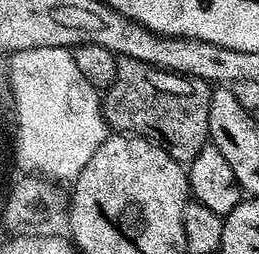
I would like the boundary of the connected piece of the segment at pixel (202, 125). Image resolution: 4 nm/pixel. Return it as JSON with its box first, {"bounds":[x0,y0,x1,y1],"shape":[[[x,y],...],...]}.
{"bounds":[101,56,212,166],"shape":[[[128,56],[117,59],[117,74],[113,82],[101,96],[103,118],[108,129],[119,134],[142,136],[151,140],[158,148],[170,154],[180,164],[186,166],[209,142],[209,102],[212,85],[205,80],[193,80],[190,76],[180,76],[178,72],[164,72],[151,64]]]}

